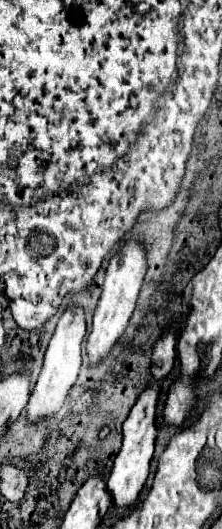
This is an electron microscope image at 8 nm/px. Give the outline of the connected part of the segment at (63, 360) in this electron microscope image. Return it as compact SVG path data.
M68 306L60 320L58 320L58 326L48 342L48 348L46 348L46 356L44 356L44 366L42 366L42 372L40 372L40 378L30 394L30 402L26 406L26 414L32 422L44 418L46 414L56 414L70 388L74 386L76 378L78 378L78 370L80 370L80 344L84 340L84 334L86 334L86 318L84 318L84 310L80 306Z

